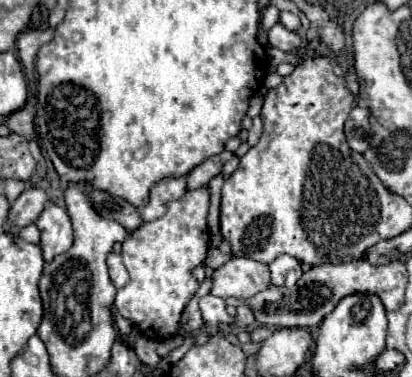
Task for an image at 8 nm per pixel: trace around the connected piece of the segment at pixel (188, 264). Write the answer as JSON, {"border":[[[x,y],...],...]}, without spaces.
{"border":[[[206,187],[186,191],[184,199],[168,203],[164,217],[142,223],[142,227],[132,231],[122,243],[122,261],[130,273],[130,281],[118,289],[114,307],[154,341],[178,335],[180,317],[200,287],[192,269],[204,261],[208,251],[208,203],[210,195]]]}

